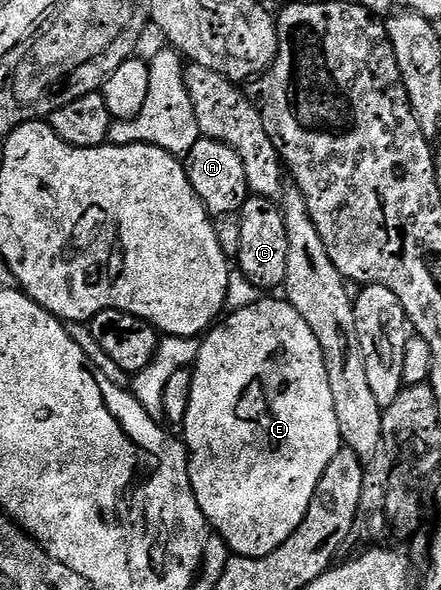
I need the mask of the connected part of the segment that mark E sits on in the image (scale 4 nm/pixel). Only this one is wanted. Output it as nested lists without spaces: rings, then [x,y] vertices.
[[[263,297],[257,303],[250,303],[245,309],[231,311],[227,315],[229,316],[227,320],[224,318],[222,322],[206,332],[205,338],[199,344],[199,356],[193,364],[189,409],[181,425],[183,431],[181,438],[187,444],[189,456],[189,481],[193,485],[197,505],[201,505],[201,513],[207,519],[210,530],[226,543],[236,556],[244,555],[254,559],[273,553],[273,549],[289,541],[289,537],[297,529],[297,525],[301,525],[313,501],[313,493],[317,489],[317,481],[321,481],[321,473],[325,473],[329,461],[333,461],[333,457],[337,457],[337,453],[343,448],[341,429],[337,425],[337,409],[333,409],[333,393],[329,389],[329,373],[325,373],[321,345],[317,345],[317,337],[313,337],[313,329],[305,325],[297,309],[293,309],[290,303],[282,298],[279,298],[280,300],[271,298],[275,297]]]

